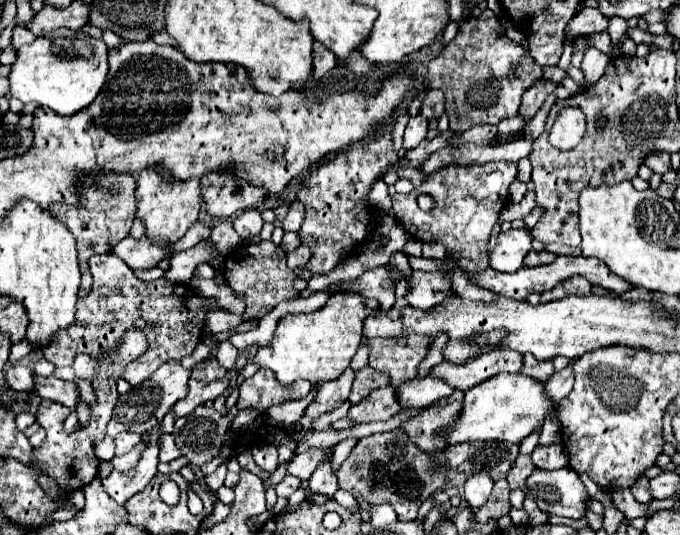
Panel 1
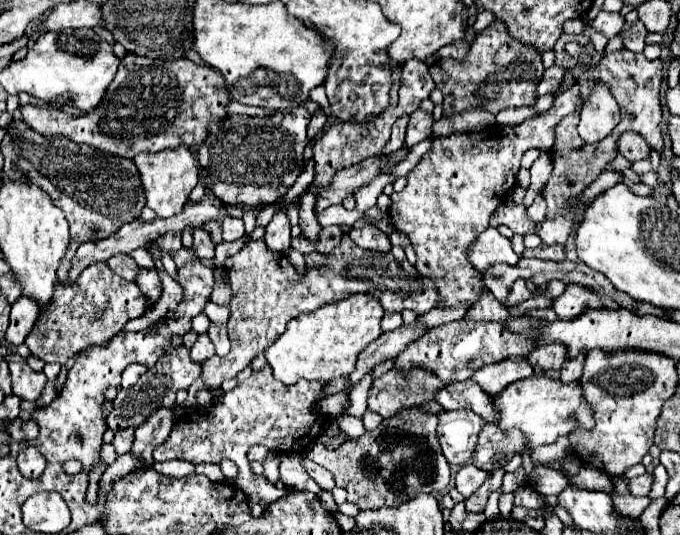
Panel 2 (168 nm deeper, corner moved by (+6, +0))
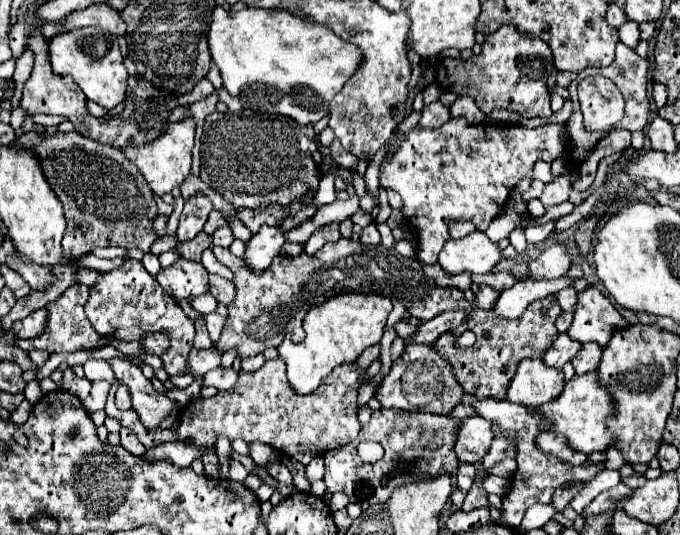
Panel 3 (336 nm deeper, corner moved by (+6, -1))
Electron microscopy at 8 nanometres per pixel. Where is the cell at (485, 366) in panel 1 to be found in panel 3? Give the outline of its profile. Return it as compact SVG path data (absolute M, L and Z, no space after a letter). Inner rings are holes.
M524 359L508 387L506 399L524 405L544 405L564 389L564 373L548 367L542 359Z

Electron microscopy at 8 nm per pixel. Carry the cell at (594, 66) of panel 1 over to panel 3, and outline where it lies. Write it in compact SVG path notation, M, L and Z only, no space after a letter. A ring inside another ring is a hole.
M450 119L438 129L422 129L414 127L406 135L392 135L388 141L388 153L392 157L384 157L380 165L380 185L384 189L392 189L400 193L404 201L404 217L418 231L418 247L416 255L420 263L436 263L438 253L444 243L450 239L448 221L472 221L478 231L486 231L490 221L504 207L510 191L522 181L532 179L532 167L538 159L553 162L562 157L564 144L560 139L563 124L548 123L536 129L524 129L520 125L500 125L500 123L478 123L470 125L466 119Z

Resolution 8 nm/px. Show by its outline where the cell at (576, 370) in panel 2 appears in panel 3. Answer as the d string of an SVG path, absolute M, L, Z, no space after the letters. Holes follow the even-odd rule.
M584 343L582 351L572 359L572 365L576 369L578 375L594 371L600 363L600 355L602 355L602 347L596 343Z

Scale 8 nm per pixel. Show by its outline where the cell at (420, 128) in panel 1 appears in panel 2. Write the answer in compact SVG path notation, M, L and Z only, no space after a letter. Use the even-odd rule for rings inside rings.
M422 108L410 114L410 122L406 128L406 146L416 146L418 142L426 140L432 136L432 114L426 114Z

